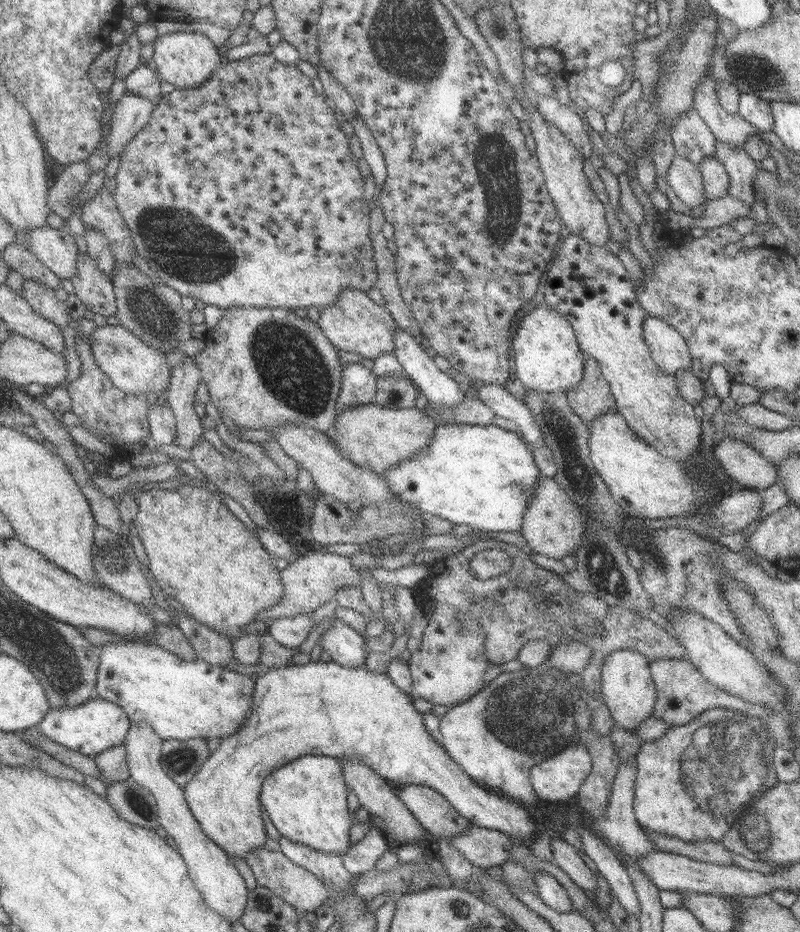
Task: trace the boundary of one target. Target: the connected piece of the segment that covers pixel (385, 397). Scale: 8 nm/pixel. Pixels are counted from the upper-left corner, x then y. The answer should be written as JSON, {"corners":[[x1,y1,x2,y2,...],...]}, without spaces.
{"corners":[[377,375,375,402,390,408,412,408,419,395,417,386,404,375]]}

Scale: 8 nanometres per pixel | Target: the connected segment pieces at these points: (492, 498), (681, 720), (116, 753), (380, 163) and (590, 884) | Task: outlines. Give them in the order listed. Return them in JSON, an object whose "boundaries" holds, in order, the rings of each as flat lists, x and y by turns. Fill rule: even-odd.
{"boundaries":[[[438,424,426,450,409,459,392,466,384,474,391,492,425,515,434,514,454,524,466,524,476,532,518,532,533,488,542,477,527,442,519,433,498,425]],[[660,659,649,664,649,670,656,686,656,704,654,704,653,716,664,720,668,727,682,726,690,722,699,714,708,712,714,708,724,710,736,710,745,715,752,715,759,719,768,718,772,714,770,708,746,702,725,692,714,684,708,682,700,675,700,671,690,661,685,659]],[[124,744,109,748,93,757,97,768,99,768,100,781,106,786,115,782,128,780,131,774,126,762,126,747]],[[360,117,352,120,352,128,354,128,354,134,356,138,361,142,363,150,363,157,371,168,371,176,374,178,374,182,378,186,378,189,386,184,386,163,382,156,382,151,371,133,371,130,365,125,364,120]],[[561,835,553,836,551,841,553,863,561,868,583,890,590,890,594,894,597,888,595,873,584,863,578,850,568,844]]]}

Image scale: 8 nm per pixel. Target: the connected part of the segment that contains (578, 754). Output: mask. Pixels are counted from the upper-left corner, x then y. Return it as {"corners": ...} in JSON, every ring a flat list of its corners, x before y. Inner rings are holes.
{"corners":[[574,742,531,768,531,786,542,800,571,801,579,794,592,767,588,749]]}

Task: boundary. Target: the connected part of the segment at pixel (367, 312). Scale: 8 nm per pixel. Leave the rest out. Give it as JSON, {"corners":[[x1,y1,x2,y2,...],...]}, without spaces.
{"corners":[[345,288,338,295,334,304,326,305,321,309,321,316,317,324,337,349,355,352,364,359,373,360,379,354,394,352,394,330,399,327,384,305,374,303,360,289,351,288]]}

